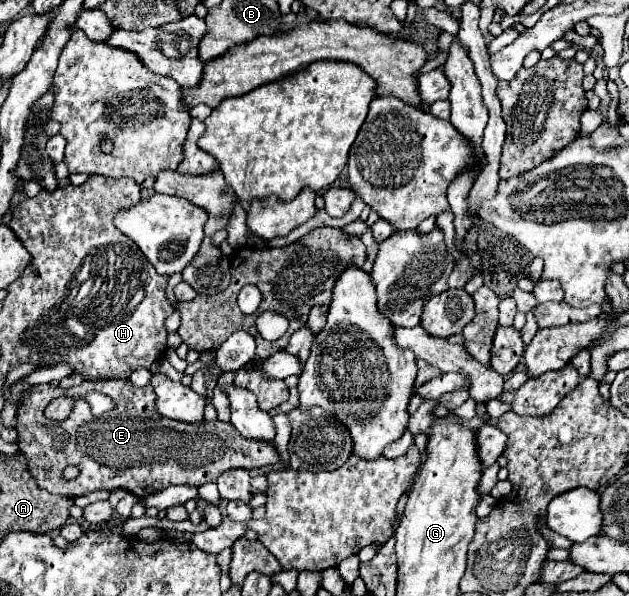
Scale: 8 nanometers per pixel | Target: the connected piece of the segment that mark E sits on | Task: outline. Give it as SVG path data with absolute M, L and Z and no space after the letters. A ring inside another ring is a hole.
M130 380L82 382L80 386L74 386L74 388L68 388L68 390L64 390L64 388L52 388L50 384L38 384L38 386L32 386L32 388L26 390L24 396L20 398L20 406L18 406L18 414L16 414L16 432L18 432L18 446L20 446L20 450L26 454L30 472L32 472L34 478L38 480L40 488L44 488L44 490L48 490L48 492L54 492L54 494L68 496L68 498L84 496L84 494L94 492L94 490L116 490L116 488L124 488L124 490L134 492L138 498L146 498L146 496L150 496L150 494L154 494L154 492L160 492L160 490L164 490L164 488L168 488L168 486L174 486L174 484L202 486L202 484L206 484L206 482L216 482L216 478L218 478L222 472L232 470L232 468L246 468L246 470L252 470L252 468L262 468L262 466L270 466L270 464L276 464L276 462L278 462L278 454L276 454L272 442L256 442L256 440L240 438L238 430L236 430L232 424L224 424L224 422L220 422L220 420L216 420L216 422L206 422L206 420L202 420L202 422L192 422L192 424L190 424L190 422L176 422L176 420L168 420L168 418L160 416L160 414L156 412L156 408L154 408L154 390L152 390L150 386L138 388L138 386L134 386ZM92 390L98 390L98 392L102 392L102 394L108 394L108 396L116 402L116 408L112 408L110 412L104 412L104 414L98 416L98 418L92 416L90 404L88 404L88 400L84 398L84 394L88 394L88 392L92 392ZM60 396L72 396L72 398L76 398L70 416L68 416L66 420L52 420L52 418L46 418L46 414L44 414L46 406L48 406L54 398L60 398ZM68 466L78 466L78 470L80 470L80 474L78 474L74 480L64 480L64 470L66 470Z

